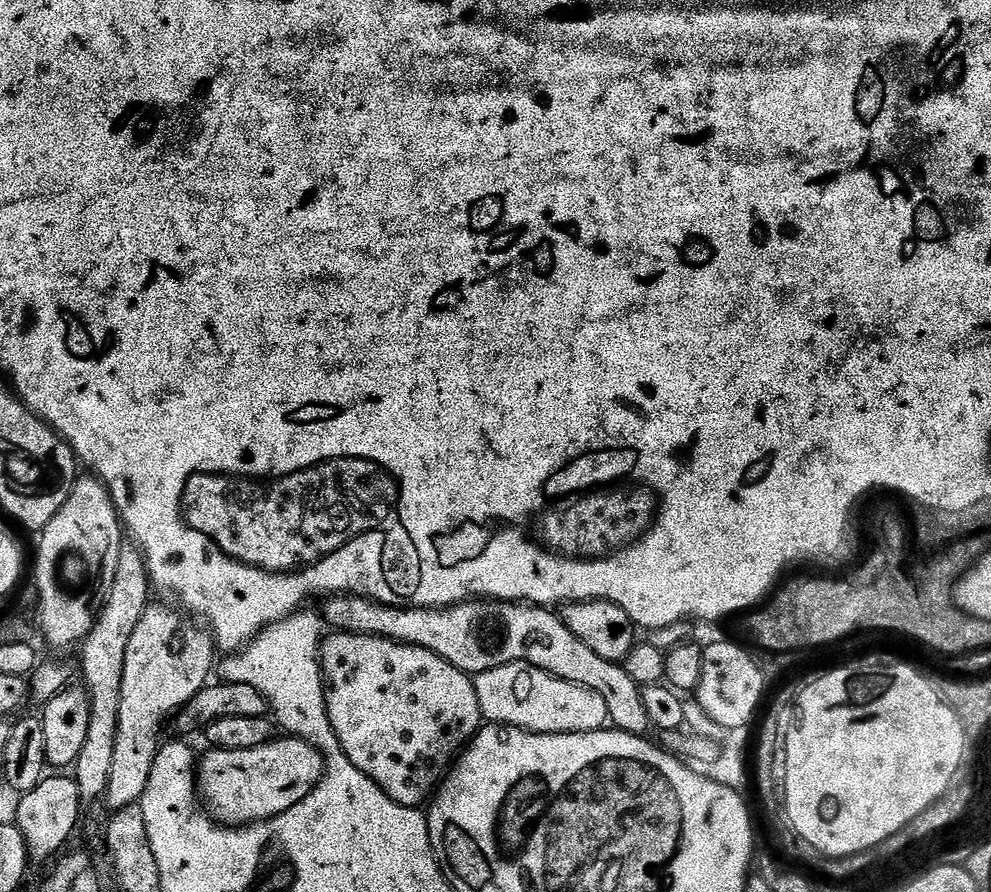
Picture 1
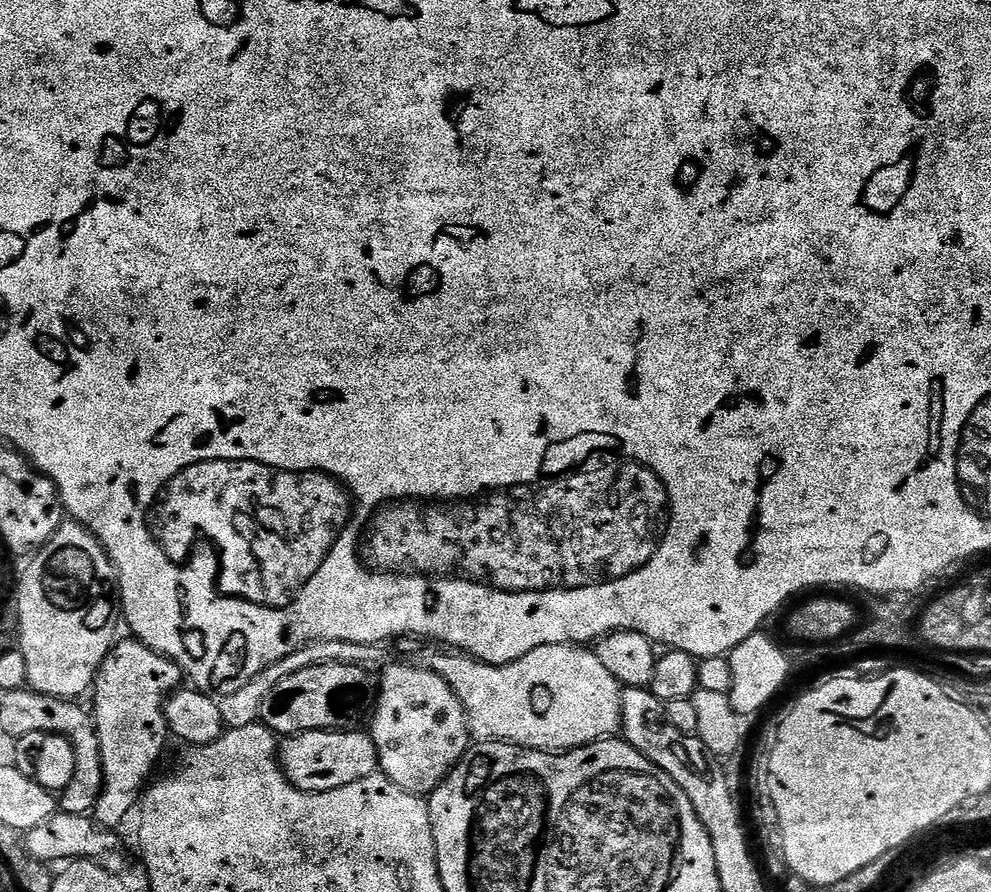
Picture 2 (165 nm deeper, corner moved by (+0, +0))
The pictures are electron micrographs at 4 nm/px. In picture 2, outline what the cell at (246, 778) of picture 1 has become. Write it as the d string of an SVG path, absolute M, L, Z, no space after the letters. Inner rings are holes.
M310 730L285 739L279 747L278 755L280 767L288 775L289 782L303 792L325 792L377 775L380 772L380 751L371 735L367 731L348 731L352 730Z

